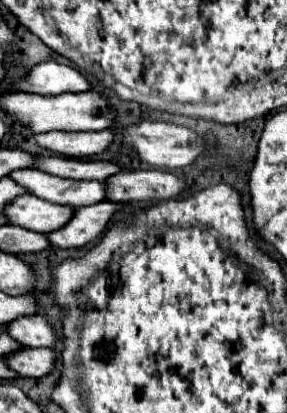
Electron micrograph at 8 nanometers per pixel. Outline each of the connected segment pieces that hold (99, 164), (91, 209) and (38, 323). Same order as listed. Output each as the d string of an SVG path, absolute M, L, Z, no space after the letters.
M36 156L36 170L44 170L58 178L72 180L106 180L112 174L120 172L118 164L102 160L76 160L62 156Z
M100 202L84 208L74 208L72 220L64 228L58 228L50 234L44 234L50 246L54 248L74 248L92 242L104 228L112 214L120 210L120 204L114 202Z
M20 316L6 324L6 332L24 346L50 348L56 340L52 326L42 316Z

